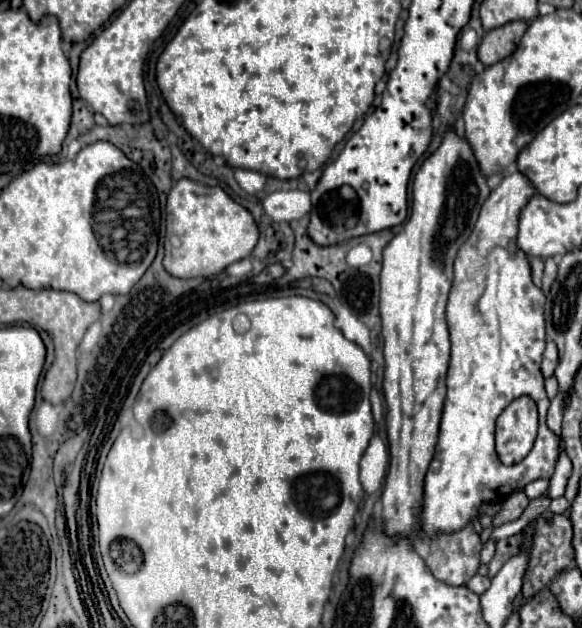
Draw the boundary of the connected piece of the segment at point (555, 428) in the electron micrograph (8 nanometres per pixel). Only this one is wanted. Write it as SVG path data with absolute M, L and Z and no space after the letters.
M558 394L551 400L550 407L547 412L546 423L550 430L561 436L561 425L564 414L563 396Z

